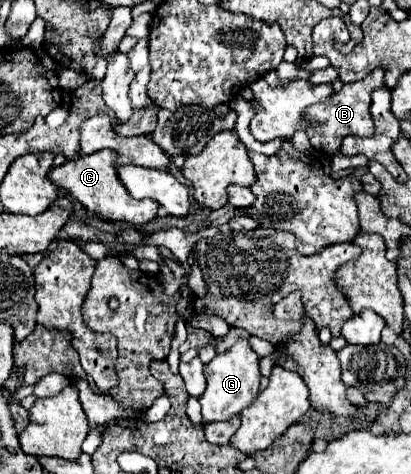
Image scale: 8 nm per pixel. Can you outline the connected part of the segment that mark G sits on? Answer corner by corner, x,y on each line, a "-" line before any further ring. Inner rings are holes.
237,339
233,347
229,347
223,353
217,353
213,361
205,365
205,379
207,389
203,397
199,399
203,407
203,421
227,421
233,415
239,415
245,407
253,403
253,399
259,393
259,355
251,349
247,339

